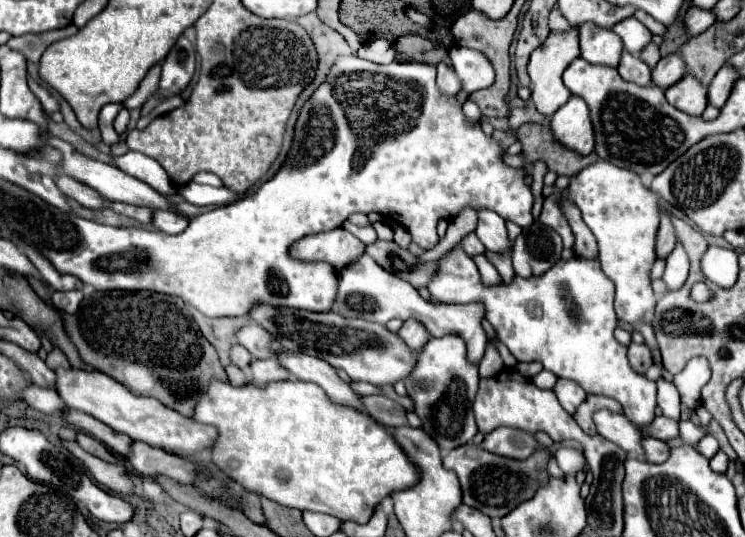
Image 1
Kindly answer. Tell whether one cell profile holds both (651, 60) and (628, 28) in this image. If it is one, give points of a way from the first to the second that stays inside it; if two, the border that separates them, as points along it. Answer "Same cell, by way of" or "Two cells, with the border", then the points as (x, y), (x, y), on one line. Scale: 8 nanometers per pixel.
Two cells, with the border (638, 56), (638, 54), (652, 41)

